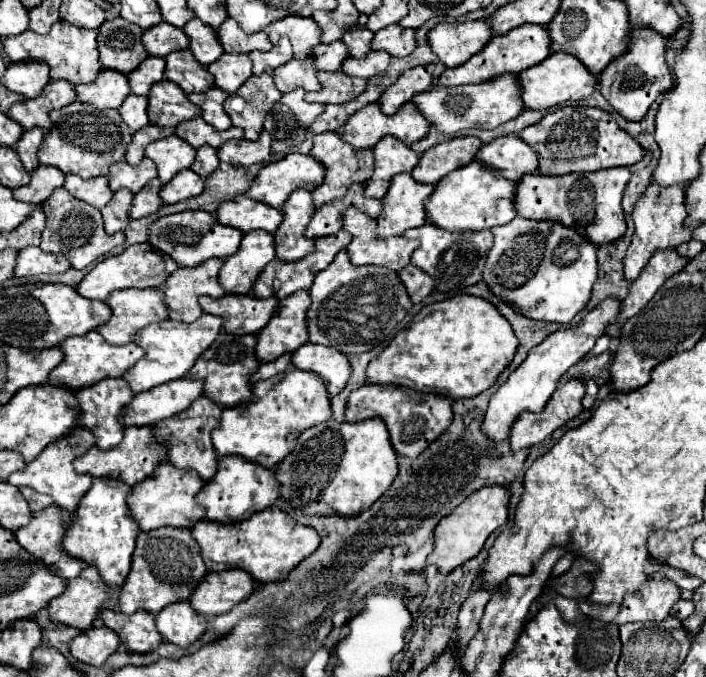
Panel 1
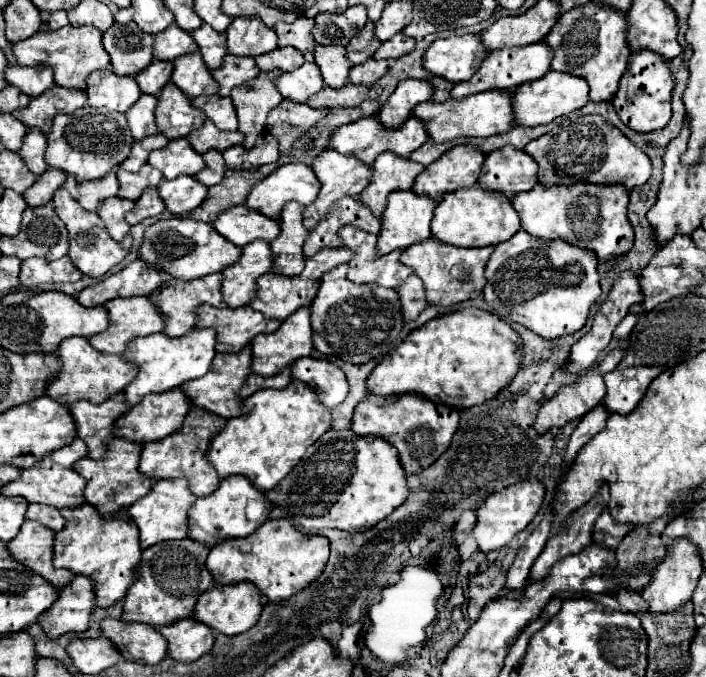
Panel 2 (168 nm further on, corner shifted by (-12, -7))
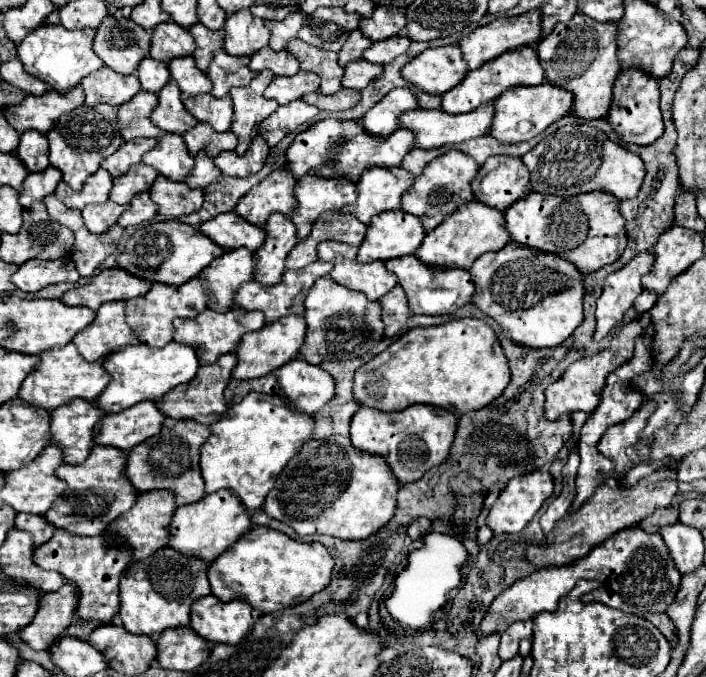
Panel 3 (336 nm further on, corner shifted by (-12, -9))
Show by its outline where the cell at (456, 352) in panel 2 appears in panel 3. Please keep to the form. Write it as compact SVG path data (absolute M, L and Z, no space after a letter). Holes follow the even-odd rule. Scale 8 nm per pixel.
M454 318L440 326L430 328L412 328L402 334L392 346L388 346L374 360L362 364L354 374L354 400L362 406L376 408L382 412L404 410L412 404L430 404L444 408L452 414L466 414L474 410L482 410L492 404L508 386L510 370L508 360L502 354L500 342L494 330L476 318Z

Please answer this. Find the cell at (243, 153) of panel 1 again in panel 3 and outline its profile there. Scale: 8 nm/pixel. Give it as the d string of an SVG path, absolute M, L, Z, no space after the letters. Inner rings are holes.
M256 136L250 142L244 156L238 156L236 152L224 152L214 158L214 164L220 168L224 176L252 176L264 166L268 150L268 142L264 142L262 136Z

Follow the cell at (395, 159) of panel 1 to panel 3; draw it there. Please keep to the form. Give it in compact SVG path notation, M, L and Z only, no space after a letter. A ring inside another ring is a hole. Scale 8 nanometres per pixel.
M368 168L356 184L358 200L342 212L354 214L362 224L368 224L372 216L400 208L400 198L412 182L414 176L404 168Z

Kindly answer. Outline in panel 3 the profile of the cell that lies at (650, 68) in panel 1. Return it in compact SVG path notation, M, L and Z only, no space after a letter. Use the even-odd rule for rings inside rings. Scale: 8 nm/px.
M622 70L614 82L612 94L614 96L612 96L612 104L606 120L614 128L618 138L622 142L638 144L638 146L654 144L664 132L662 112L658 106L660 102L658 82L652 82L652 78L644 78L644 74L636 74L636 70Z

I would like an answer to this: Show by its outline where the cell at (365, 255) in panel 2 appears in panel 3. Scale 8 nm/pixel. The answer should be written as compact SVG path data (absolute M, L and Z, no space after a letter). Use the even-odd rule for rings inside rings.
M320 242L318 258L330 260L334 264L330 278L356 292L364 292L368 300L380 300L388 290L392 290L396 282L396 274L388 272L384 262L356 262L354 246L344 246L344 242Z

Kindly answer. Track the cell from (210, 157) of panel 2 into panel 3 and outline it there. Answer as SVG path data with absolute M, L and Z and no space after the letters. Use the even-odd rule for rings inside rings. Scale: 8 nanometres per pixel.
M200 152L194 156L194 170L192 170L192 174L188 174L184 178L184 182L190 188L204 188L210 182L214 182L218 176L220 176L220 170L214 166L212 158L208 154Z

